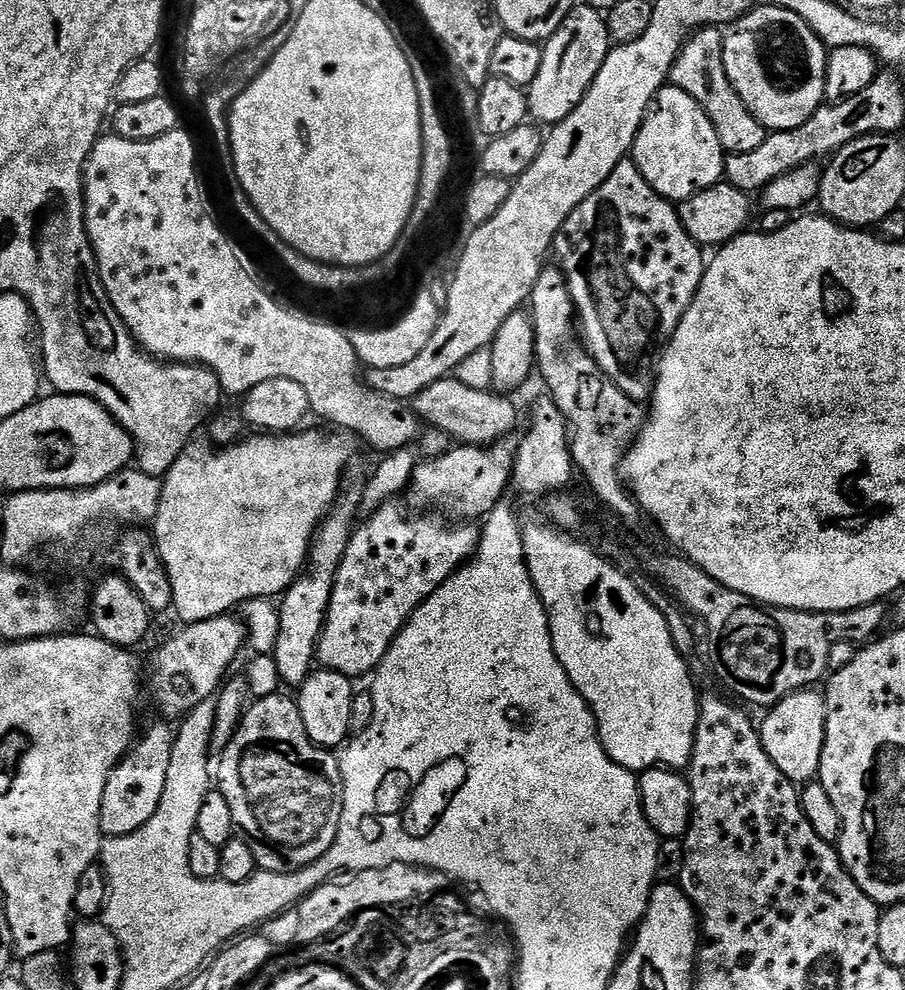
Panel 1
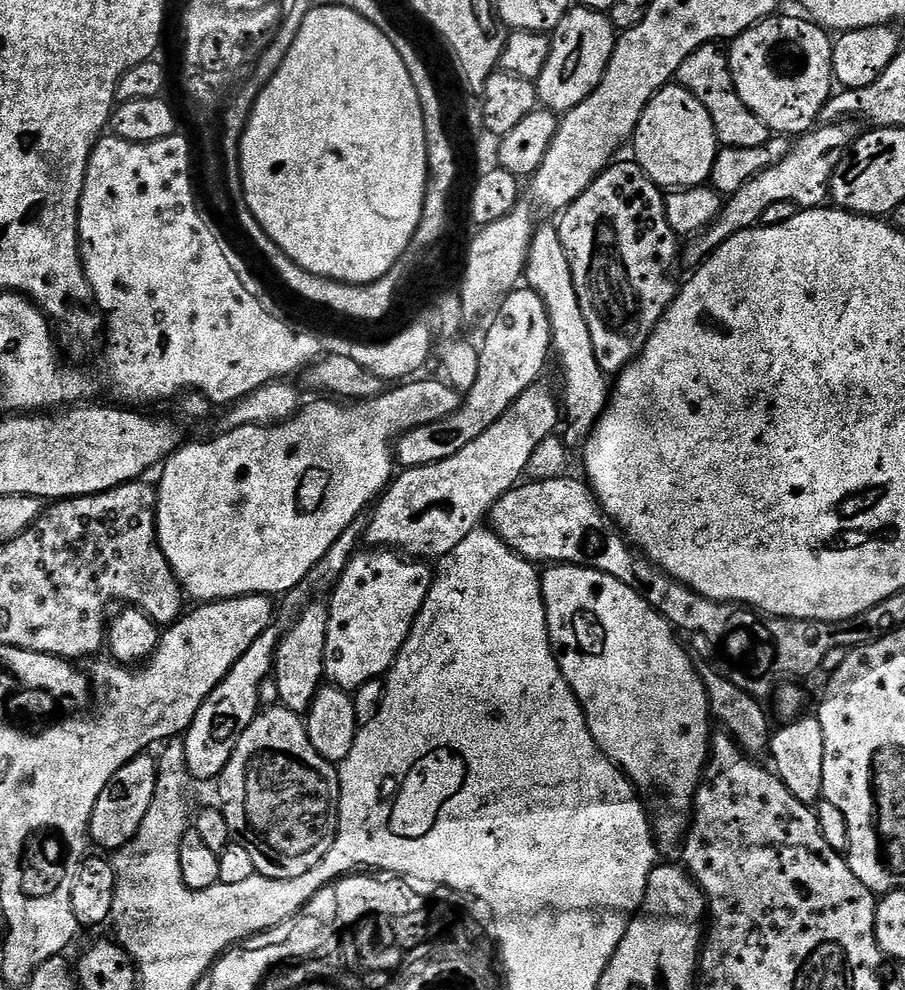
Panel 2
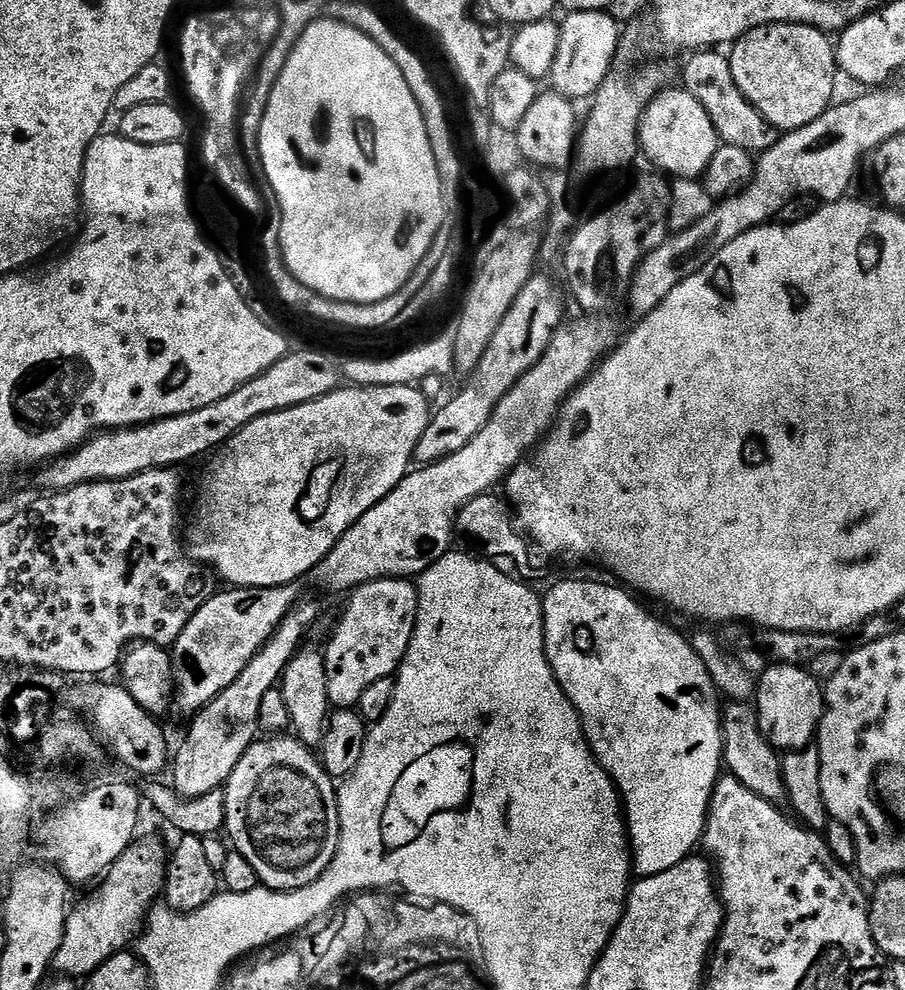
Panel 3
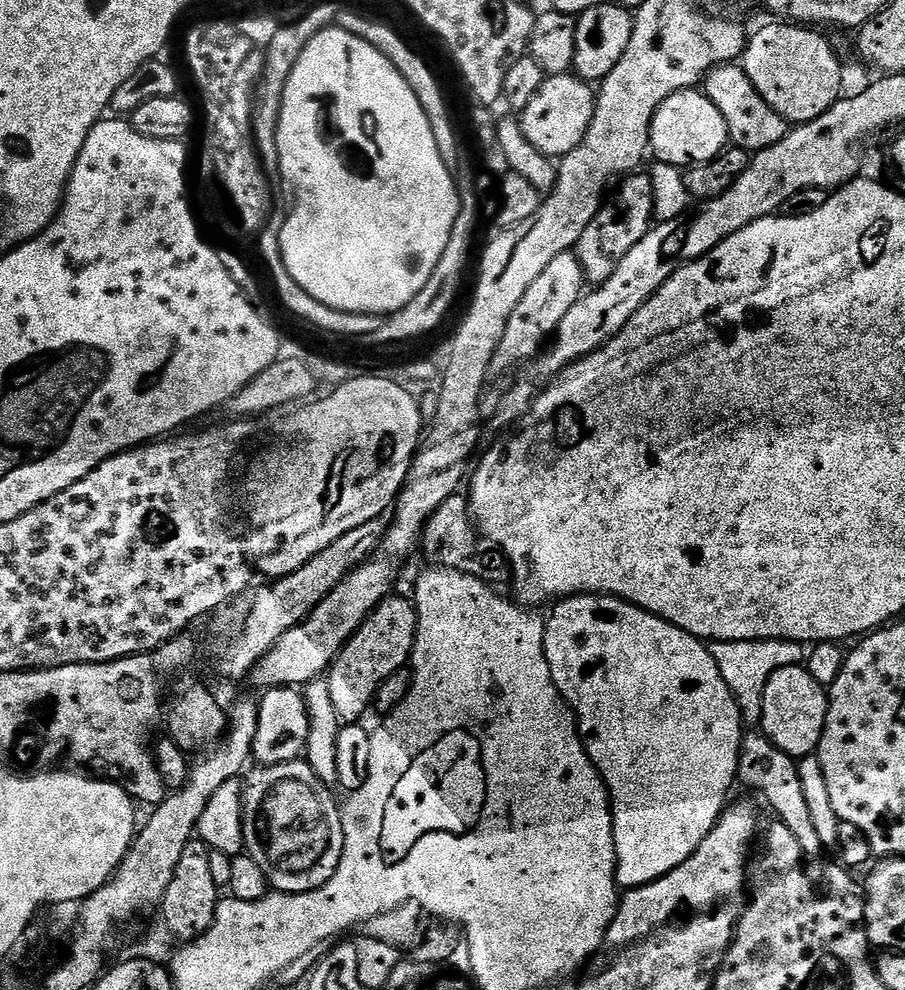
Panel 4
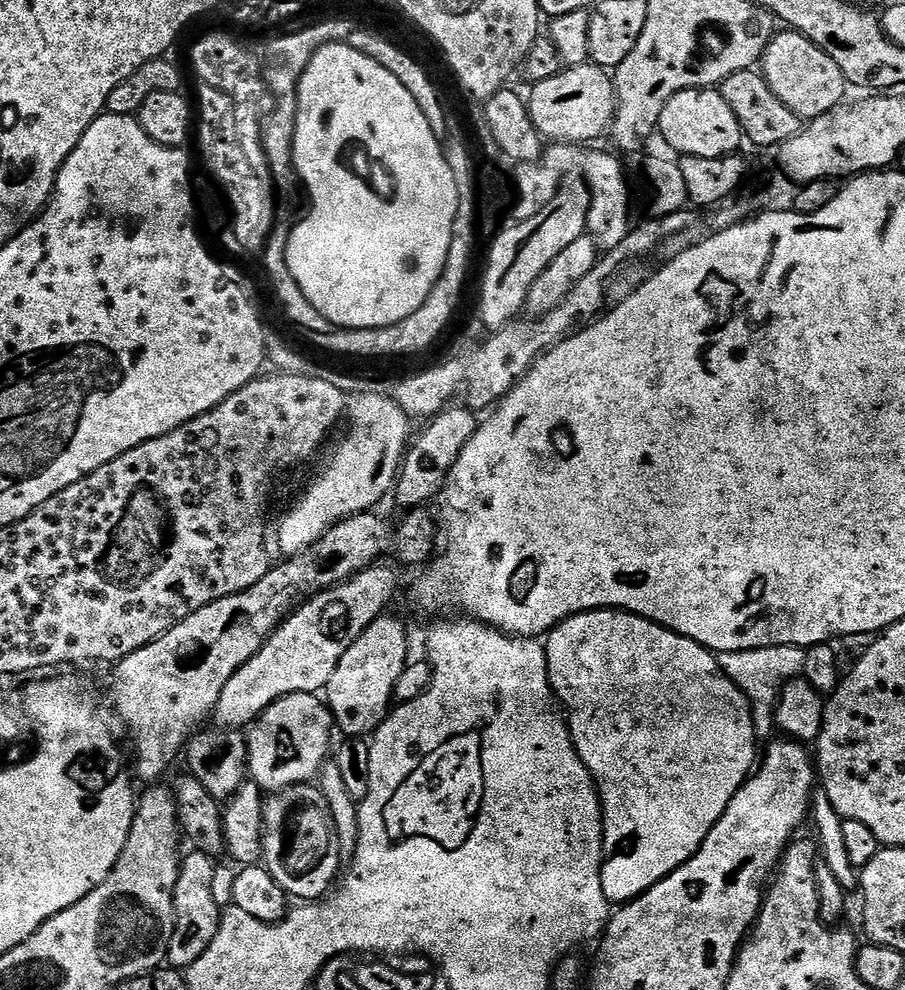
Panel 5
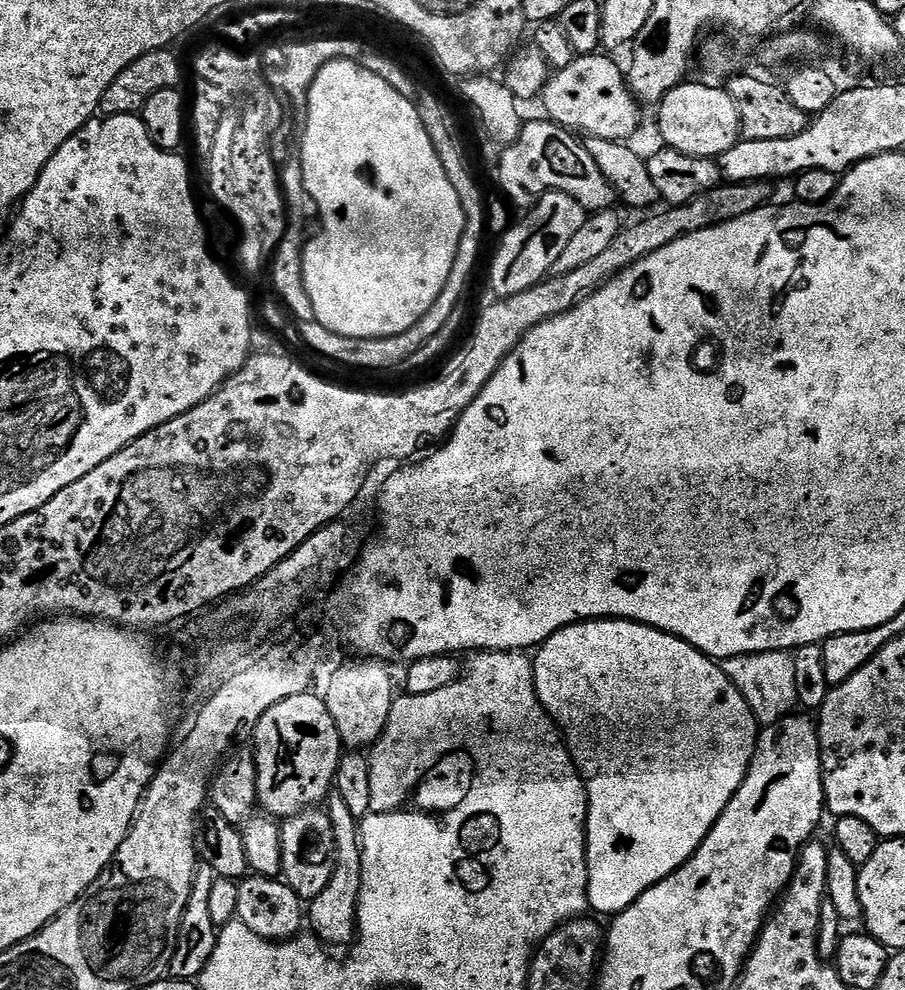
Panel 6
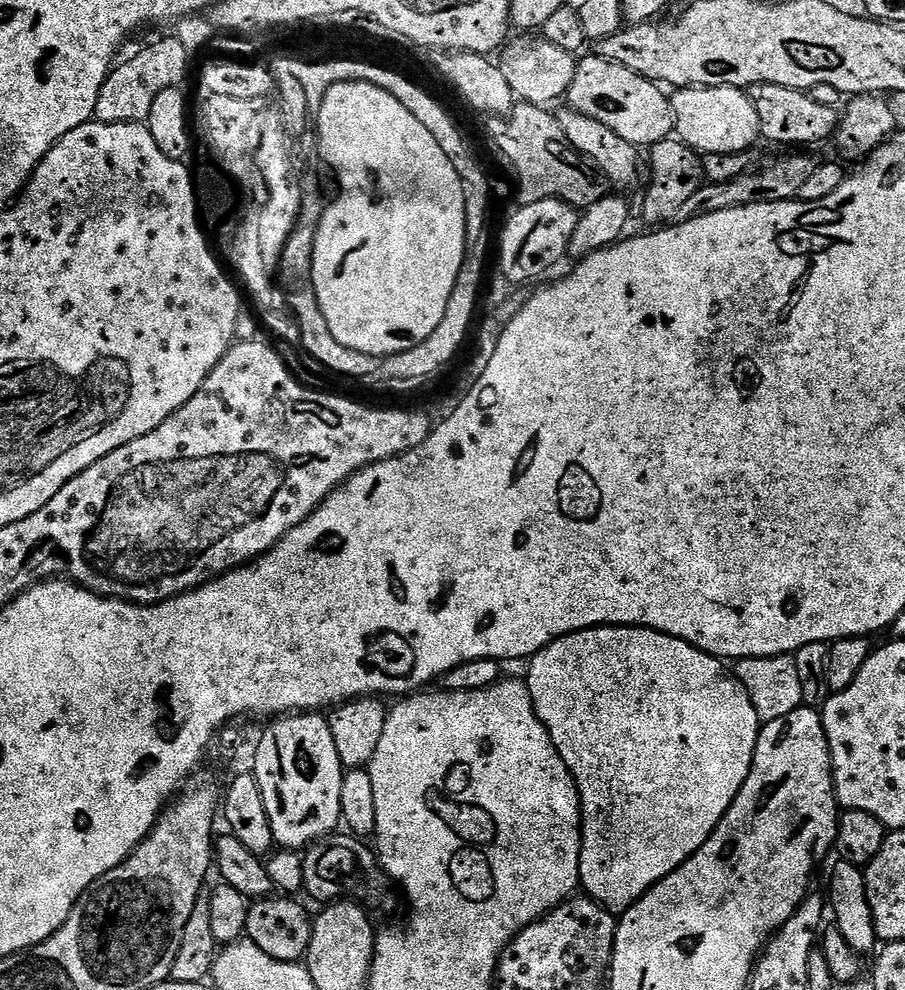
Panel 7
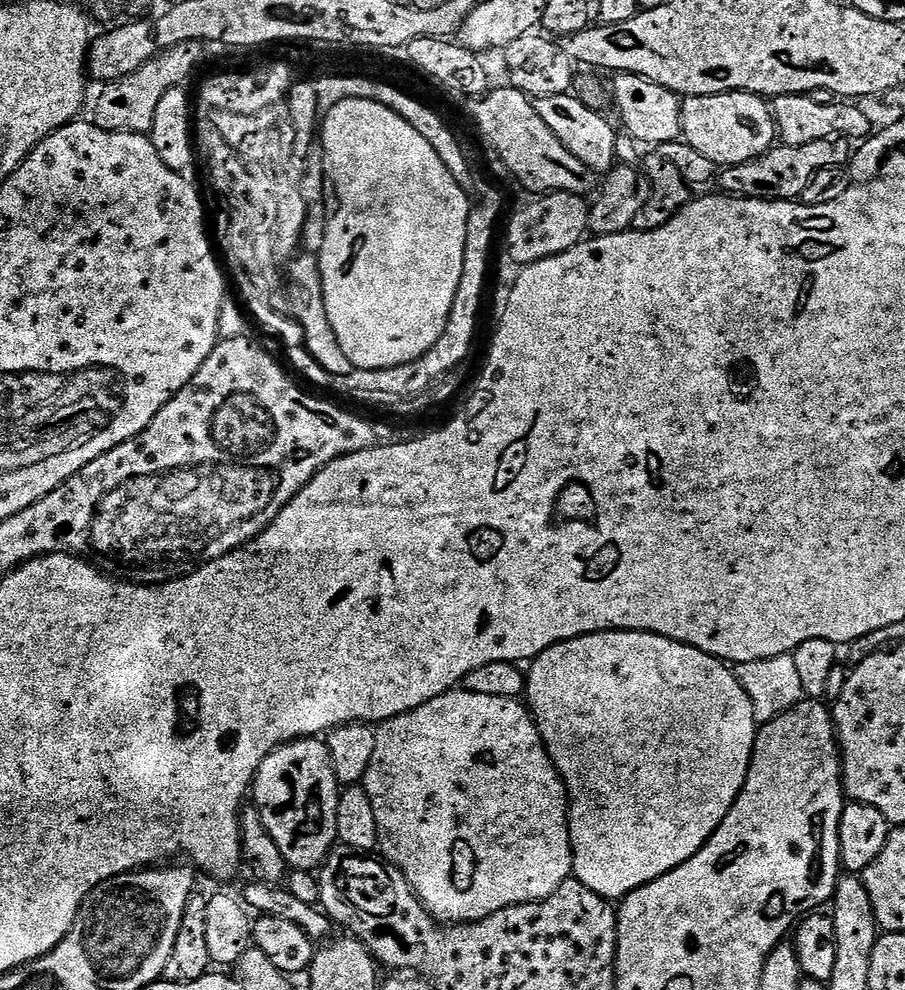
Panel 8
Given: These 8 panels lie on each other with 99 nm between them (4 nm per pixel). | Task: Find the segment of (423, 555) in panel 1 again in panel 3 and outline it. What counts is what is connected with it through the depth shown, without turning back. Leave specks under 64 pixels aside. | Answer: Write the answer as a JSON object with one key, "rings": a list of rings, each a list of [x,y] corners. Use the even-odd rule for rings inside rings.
{"rings":[[[385,578],[352,589],[347,600],[348,605],[336,624],[336,633],[328,648],[323,649],[326,688],[330,690],[330,702],[336,710],[355,709],[362,694],[366,694],[378,678],[392,676],[399,669],[416,629],[420,594],[411,579]]]}

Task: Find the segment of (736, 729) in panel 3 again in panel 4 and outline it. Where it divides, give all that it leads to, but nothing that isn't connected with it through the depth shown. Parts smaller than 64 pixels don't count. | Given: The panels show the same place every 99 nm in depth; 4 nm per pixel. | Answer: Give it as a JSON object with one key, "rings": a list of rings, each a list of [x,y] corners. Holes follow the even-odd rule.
{"rings":[[[760,730],[749,731],[740,743],[739,783],[748,788],[757,788],[768,799],[768,804],[777,812],[779,819],[798,838],[798,846],[804,852],[804,864],[812,884],[819,885],[826,871],[824,855],[826,849],[822,838],[818,838],[818,830],[810,818],[810,806],[806,806],[806,794],[802,794],[800,769],[797,761],[785,754]]]}

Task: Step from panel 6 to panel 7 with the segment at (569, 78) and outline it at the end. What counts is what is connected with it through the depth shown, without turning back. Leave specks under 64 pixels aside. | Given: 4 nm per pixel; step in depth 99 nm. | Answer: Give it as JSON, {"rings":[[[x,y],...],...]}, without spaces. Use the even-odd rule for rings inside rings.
{"rings":[[[598,54],[585,55],[576,65],[574,80],[566,95],[567,103],[574,110],[602,122],[602,126],[610,126],[618,138],[626,138],[626,142],[637,146],[651,146],[669,139],[674,132],[674,117],[669,93],[657,81],[647,80],[642,74],[634,74],[634,70],[626,70],[626,66],[618,66],[609,60],[603,60]]]}

